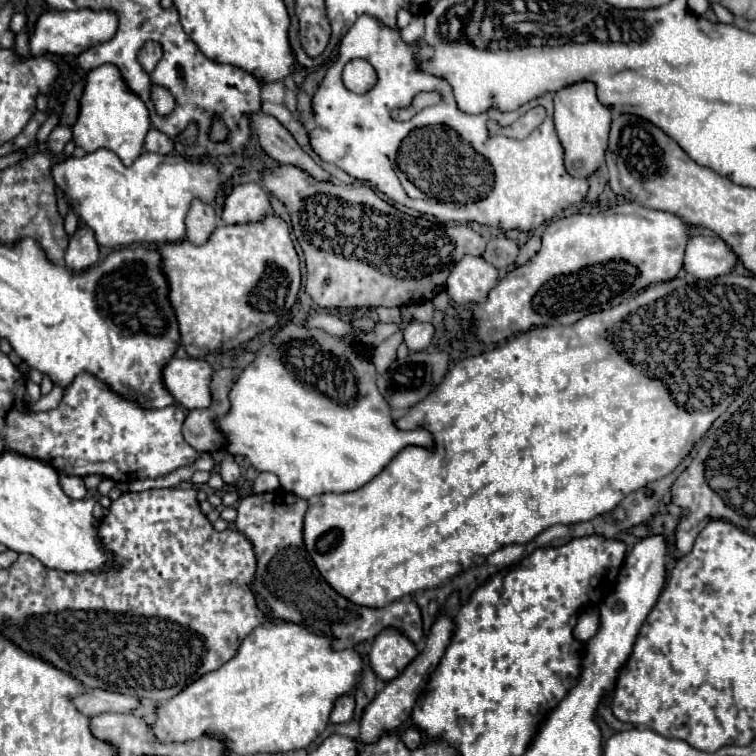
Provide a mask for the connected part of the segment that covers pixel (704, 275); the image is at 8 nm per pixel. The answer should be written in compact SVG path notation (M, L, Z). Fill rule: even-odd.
M693 235L687 241L683 269L697 279L713 279L731 271L737 263L737 257L729 251L729 247L711 235Z

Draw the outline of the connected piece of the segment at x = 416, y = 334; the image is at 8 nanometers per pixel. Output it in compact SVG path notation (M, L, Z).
M409 323L405 327L405 345L409 347L409 351L425 351L431 343L435 329L431 323Z

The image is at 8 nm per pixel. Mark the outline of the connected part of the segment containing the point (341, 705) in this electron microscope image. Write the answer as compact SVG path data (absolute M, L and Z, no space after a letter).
M341 695L331 711L331 723L347 723L353 717L355 709L355 699L353 695Z

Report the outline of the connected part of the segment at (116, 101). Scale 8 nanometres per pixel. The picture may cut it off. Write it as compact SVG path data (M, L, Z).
M101 65L91 69L85 77L85 89L79 101L79 117L73 125L73 141L87 153L105 147L113 151L125 167L129 167L143 153L145 133L151 129L149 111L145 103L125 85L117 65Z

